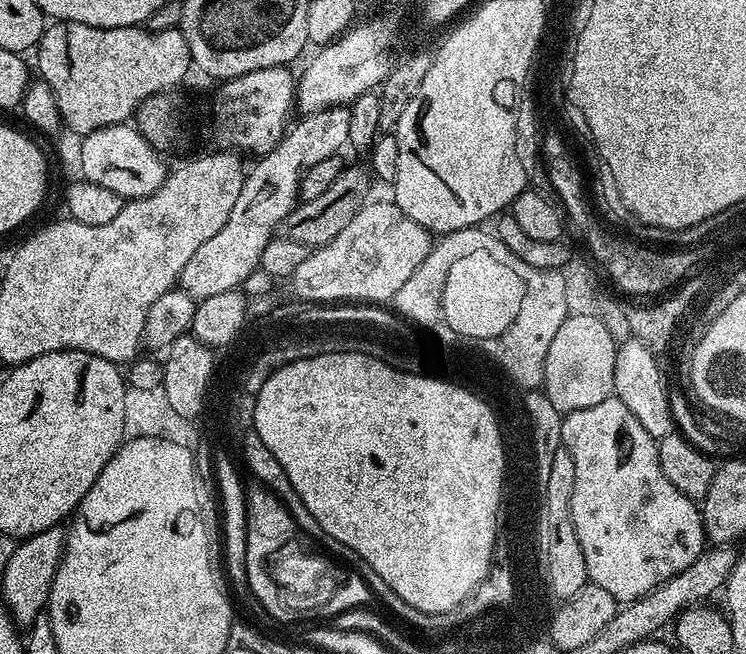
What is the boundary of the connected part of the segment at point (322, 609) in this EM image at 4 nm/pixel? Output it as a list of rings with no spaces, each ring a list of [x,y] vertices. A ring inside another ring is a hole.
[[[263,486],[247,489],[246,560],[249,586],[255,602],[261,604],[276,620],[324,620],[350,611],[352,608],[363,608],[373,599],[374,593],[368,584],[351,567],[337,562],[331,555],[319,548],[317,541],[302,531],[300,524],[288,507],[273,492]]]

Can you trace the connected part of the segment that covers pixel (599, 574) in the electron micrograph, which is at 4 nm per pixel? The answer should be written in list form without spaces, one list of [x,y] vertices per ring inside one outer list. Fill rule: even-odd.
[[[613,394],[608,399],[598,402],[598,406],[586,406],[586,410],[574,410],[567,413],[563,417],[560,442],[570,454],[570,458],[574,458],[574,494],[570,502],[570,510],[574,522],[574,534],[578,534],[578,546],[582,546],[582,558],[586,558],[586,570],[591,583],[602,586],[602,590],[606,590],[606,594],[610,594],[617,602],[636,600],[657,588],[662,582],[674,578],[674,574],[686,570],[686,566],[690,566],[690,562],[694,562],[694,558],[698,558],[701,552],[705,551],[704,517],[697,501],[686,498],[686,494],[682,494],[682,490],[678,490],[678,486],[672,485],[670,478],[662,474],[662,466],[658,462],[656,449],[657,437],[646,434],[642,422],[638,422],[638,418],[634,418],[634,414],[626,410],[626,406],[616,395]]]

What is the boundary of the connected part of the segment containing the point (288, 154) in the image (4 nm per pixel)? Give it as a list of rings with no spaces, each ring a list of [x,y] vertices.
[[[347,107],[323,108],[317,112],[301,115],[299,118],[301,120],[297,124],[295,121],[270,151],[255,161],[256,165],[252,169],[250,167],[247,169],[242,190],[238,194],[238,199],[234,201],[234,210],[230,210],[230,218],[226,218],[226,226],[222,226],[222,230],[218,230],[214,238],[206,238],[206,242],[198,246],[194,258],[190,258],[190,262],[186,262],[186,266],[180,271],[178,286],[198,302],[214,294],[223,294],[226,290],[237,290],[243,286],[248,275],[260,267],[262,250],[266,250],[266,246],[277,235],[280,223],[296,207],[302,174],[306,174],[306,170],[310,170],[310,166],[316,165],[317,162],[337,155],[341,151],[339,148],[348,144],[350,114]]]

